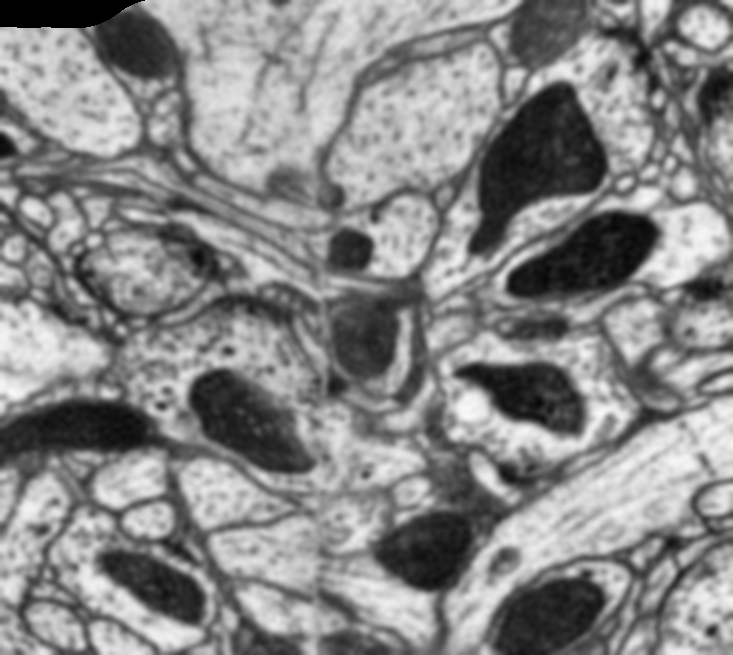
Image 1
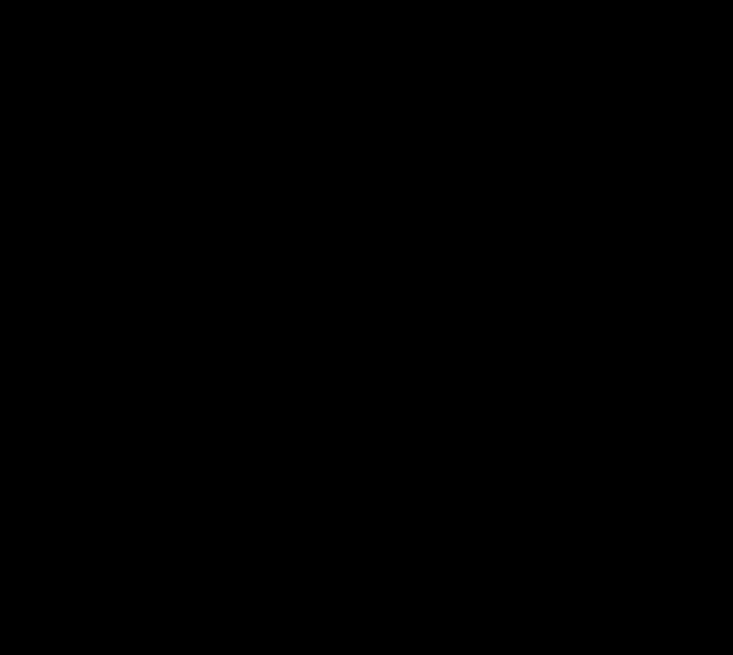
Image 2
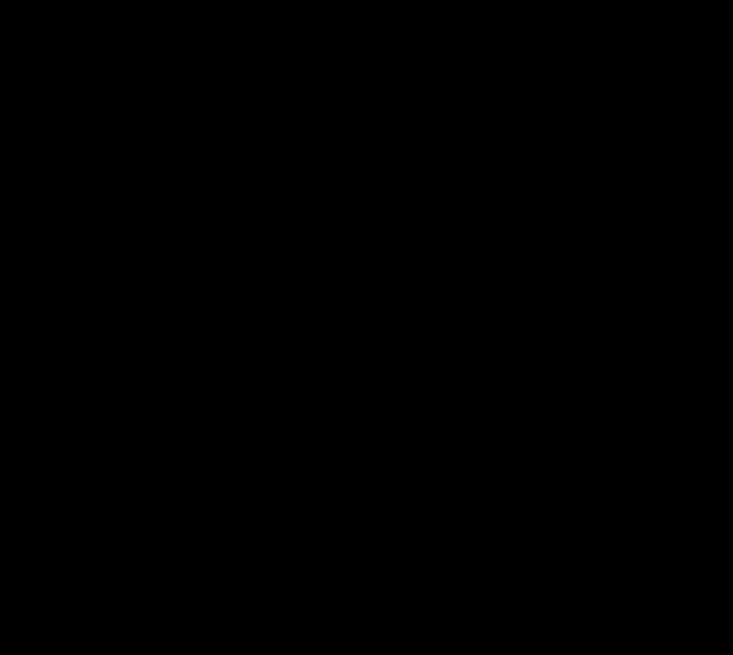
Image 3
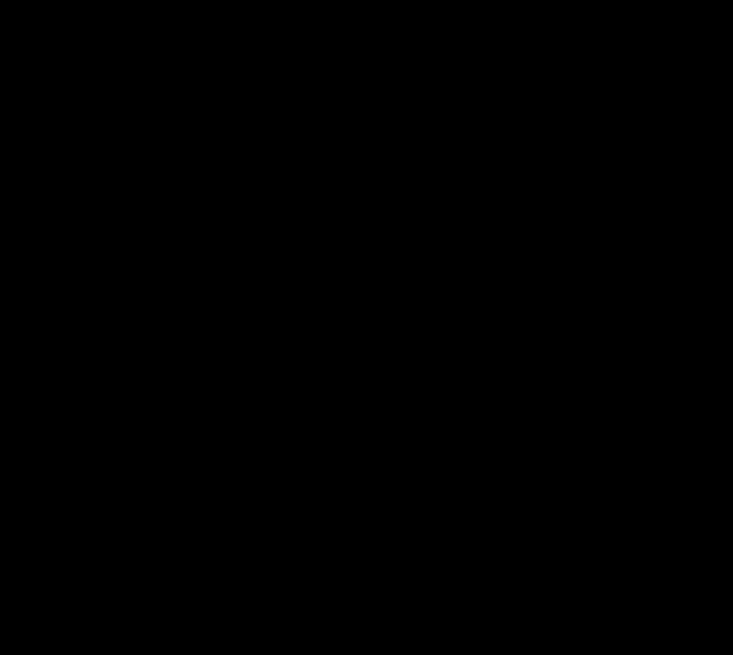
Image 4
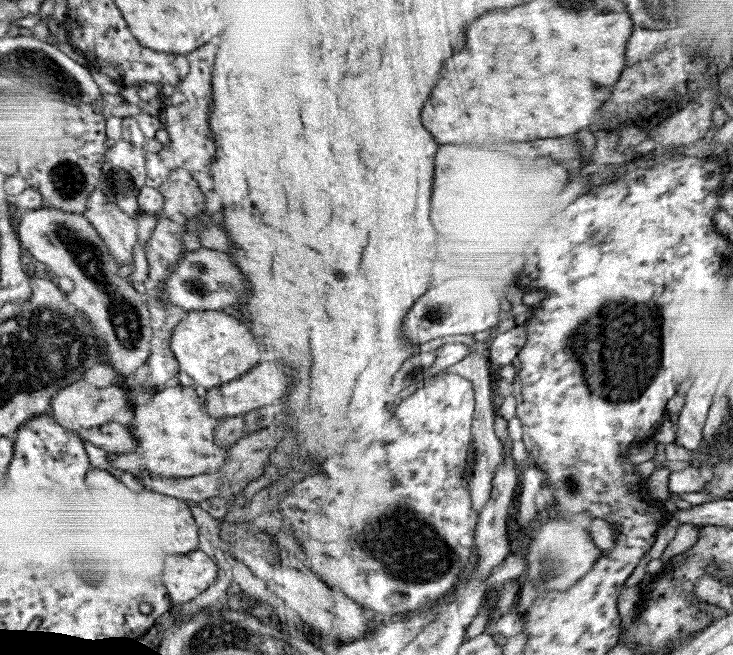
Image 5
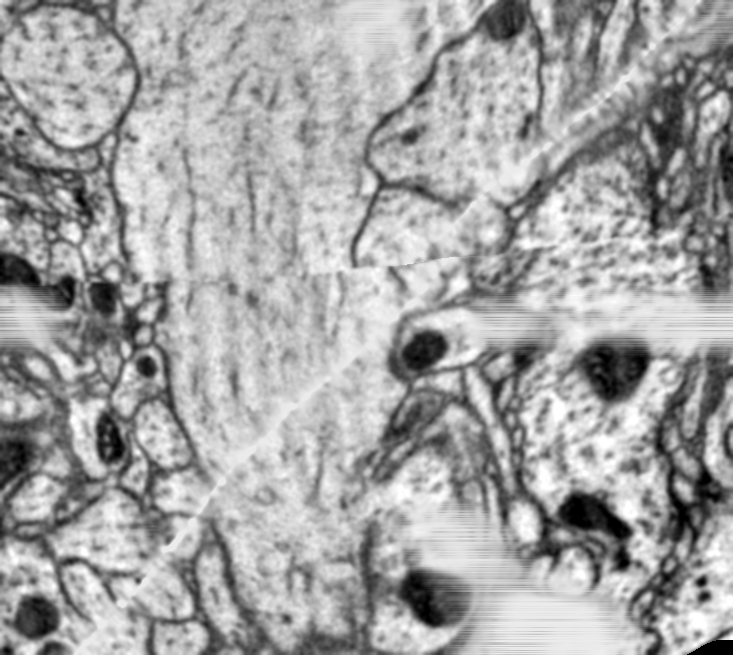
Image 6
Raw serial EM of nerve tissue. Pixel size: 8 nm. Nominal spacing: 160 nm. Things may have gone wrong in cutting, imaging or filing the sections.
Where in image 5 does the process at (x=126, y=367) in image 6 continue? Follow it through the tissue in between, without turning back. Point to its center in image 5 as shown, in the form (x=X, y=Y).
(x=206, y=280)

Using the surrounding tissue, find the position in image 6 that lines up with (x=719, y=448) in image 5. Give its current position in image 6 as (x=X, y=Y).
(x=719, y=436)

